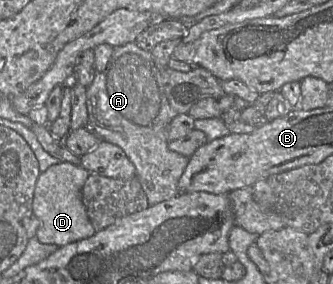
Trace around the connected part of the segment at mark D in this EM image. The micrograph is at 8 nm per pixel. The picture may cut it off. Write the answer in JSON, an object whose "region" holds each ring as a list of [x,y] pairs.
{"region":[[[59,162],[40,173],[32,201],[32,213],[39,220],[35,237],[40,243],[62,247],[96,233],[82,202],[82,188],[89,175],[88,170],[70,162]]]}

